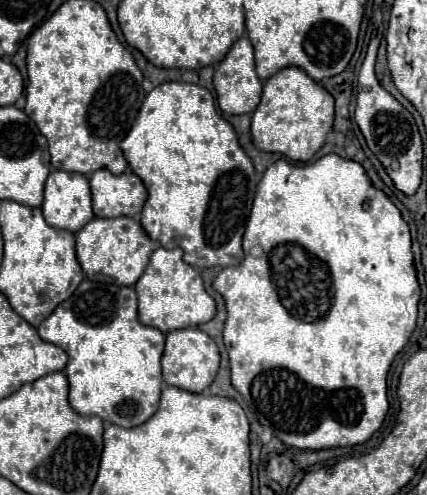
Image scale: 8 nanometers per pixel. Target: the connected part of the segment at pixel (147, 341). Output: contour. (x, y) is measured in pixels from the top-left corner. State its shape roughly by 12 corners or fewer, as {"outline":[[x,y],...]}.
{"outline":[[81,286],[37,330],[69,402],[123,428],[155,414],[165,336],[135,288]]}

